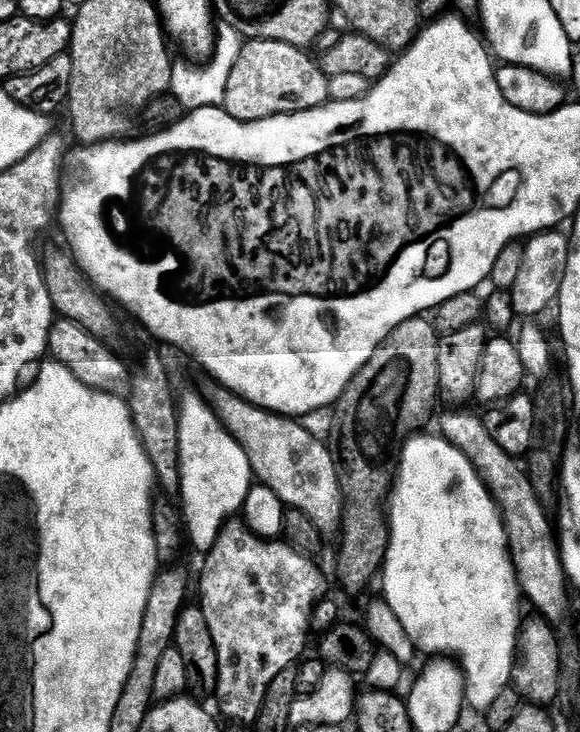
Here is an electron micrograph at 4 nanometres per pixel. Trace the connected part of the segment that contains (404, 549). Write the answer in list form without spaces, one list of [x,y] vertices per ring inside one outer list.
[[[424,435],[413,436],[400,450],[400,463],[396,469],[396,478],[390,493],[390,503],[386,508],[390,535],[388,537],[388,553],[384,555],[382,565],[382,577],[384,576],[382,599],[394,612],[394,617],[398,618],[416,650],[421,653],[424,651],[432,652],[428,654],[443,654],[445,657],[455,658],[458,661],[460,670],[464,674],[464,695],[467,707],[469,709],[477,708],[480,714],[484,714],[493,705],[498,694],[512,684],[512,669],[518,656],[518,633],[522,623],[522,615],[520,616],[522,593],[512,567],[512,557],[506,551],[504,521],[501,520],[497,506],[488,494],[488,487],[476,473],[472,463],[449,440],[444,439],[443,435]]]

